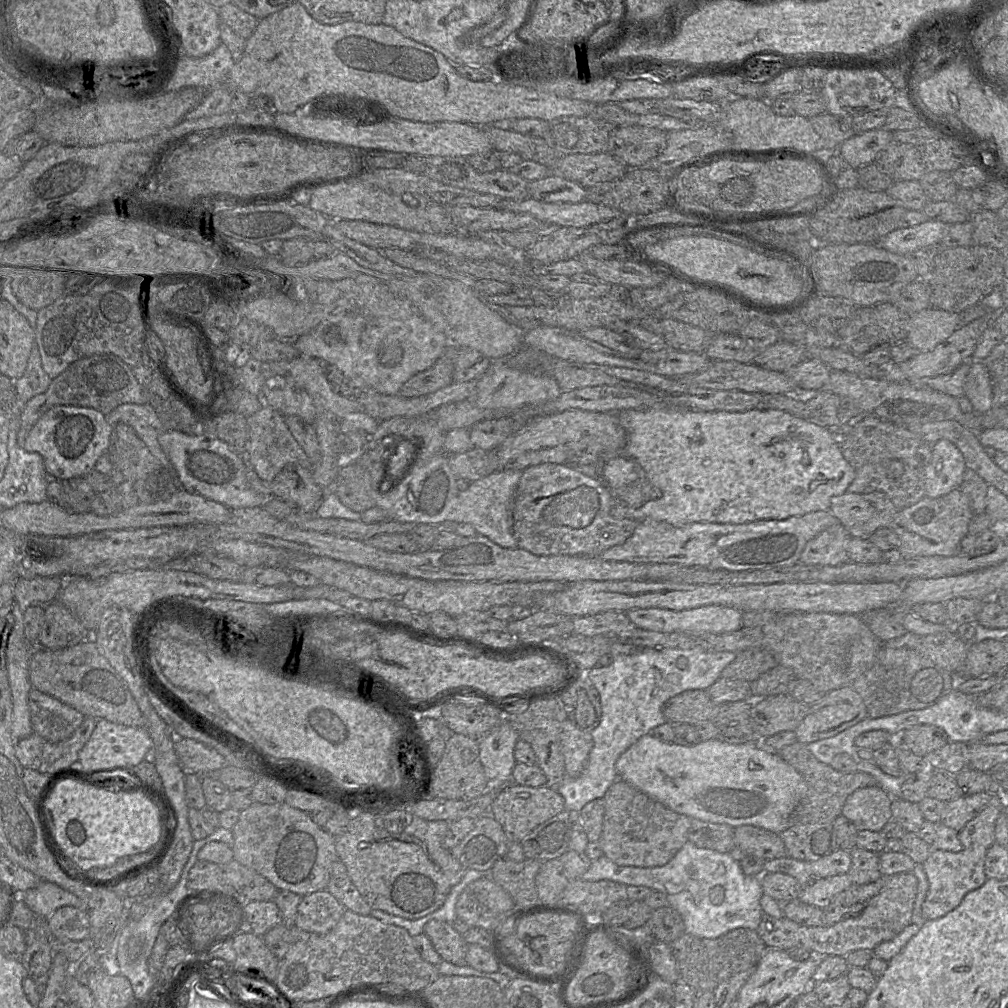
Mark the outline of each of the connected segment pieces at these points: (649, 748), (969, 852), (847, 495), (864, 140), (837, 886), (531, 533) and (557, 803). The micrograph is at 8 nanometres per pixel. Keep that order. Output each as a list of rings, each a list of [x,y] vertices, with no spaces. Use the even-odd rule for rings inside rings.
[[[649,733],[639,738],[618,758],[615,768],[620,779],[678,814],[731,828],[754,826],[775,834],[781,834],[791,825],[791,815],[806,794],[803,777],[777,752],[769,751],[759,742],[731,744],[714,739],[683,746],[663,742]]]
[[[1002,794],[992,795],[987,806],[958,833],[962,850],[951,852],[945,850],[932,851],[923,868],[929,887],[922,905],[924,921],[941,918],[954,910],[962,899],[972,890],[980,888],[988,879],[985,874],[985,857],[988,849],[995,844],[996,821],[1005,808],[1006,798]]]
[[[846,491],[833,499],[829,510],[851,537],[862,539],[869,539],[876,530],[889,527],[899,511],[880,491],[867,494]]]
[[[879,128],[855,134],[842,142],[837,152],[849,165],[858,169],[875,161],[879,152],[893,142],[893,132]]]
[[[848,873],[812,880],[809,885],[803,887],[798,900],[804,904],[824,909],[837,894],[851,886],[852,882]]]
[[[544,463],[526,468],[517,484],[513,508],[513,534],[519,548],[538,556],[599,556],[603,551],[623,544],[639,522],[611,515],[611,495],[596,477],[566,464]]]
[[[505,784],[496,793],[489,814],[502,826],[512,843],[520,843],[533,829],[565,810],[564,798],[556,788]]]

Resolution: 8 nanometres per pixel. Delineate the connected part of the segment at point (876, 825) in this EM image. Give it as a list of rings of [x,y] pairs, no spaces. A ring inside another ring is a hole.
[[[879,786],[861,788],[848,796],[841,815],[848,819],[857,831],[881,832],[892,820],[892,800]]]

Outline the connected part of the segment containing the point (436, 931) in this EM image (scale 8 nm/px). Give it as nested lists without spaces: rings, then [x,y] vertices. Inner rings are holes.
[[[431,920],[425,924],[424,934],[443,961],[456,966],[467,965],[468,944],[451,923]]]

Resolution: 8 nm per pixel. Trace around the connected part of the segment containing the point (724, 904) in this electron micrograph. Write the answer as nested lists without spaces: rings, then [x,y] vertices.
[[[686,842],[676,855],[661,867],[618,866],[604,855],[592,861],[582,875],[585,881],[610,880],[626,886],[644,886],[663,893],[669,905],[681,916],[685,933],[715,939],[732,930],[746,928],[757,932],[763,912],[760,877],[743,874],[739,862],[728,853],[698,848]]]

